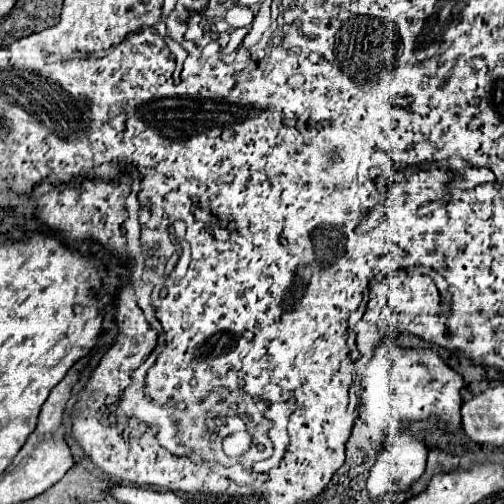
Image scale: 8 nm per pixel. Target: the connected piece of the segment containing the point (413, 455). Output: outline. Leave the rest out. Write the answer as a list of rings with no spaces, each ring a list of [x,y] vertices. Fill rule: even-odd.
[[[391,429],[387,433],[387,443],[381,451],[381,455],[377,457],[371,473],[369,473],[369,479],[367,479],[367,491],[369,491],[369,497],[373,501],[381,499],[383,495],[387,493],[397,493],[397,491],[407,491],[413,483],[417,483],[417,479],[423,475],[425,471],[425,461],[427,461],[427,447],[413,439],[407,431],[401,431],[401,429]]]

